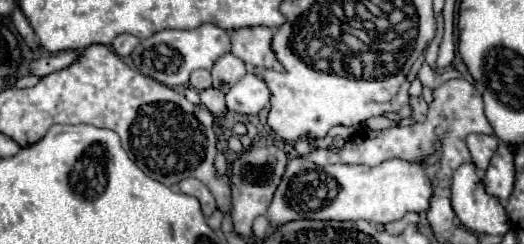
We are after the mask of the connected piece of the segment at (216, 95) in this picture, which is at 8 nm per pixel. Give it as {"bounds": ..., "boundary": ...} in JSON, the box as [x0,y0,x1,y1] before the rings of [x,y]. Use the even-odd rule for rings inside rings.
{"bounds":[200,88,226,114],"boundary":[[[208,88],[200,92],[202,104],[212,112],[212,114],[226,114],[226,104],[224,104],[224,92],[218,88]]]}

